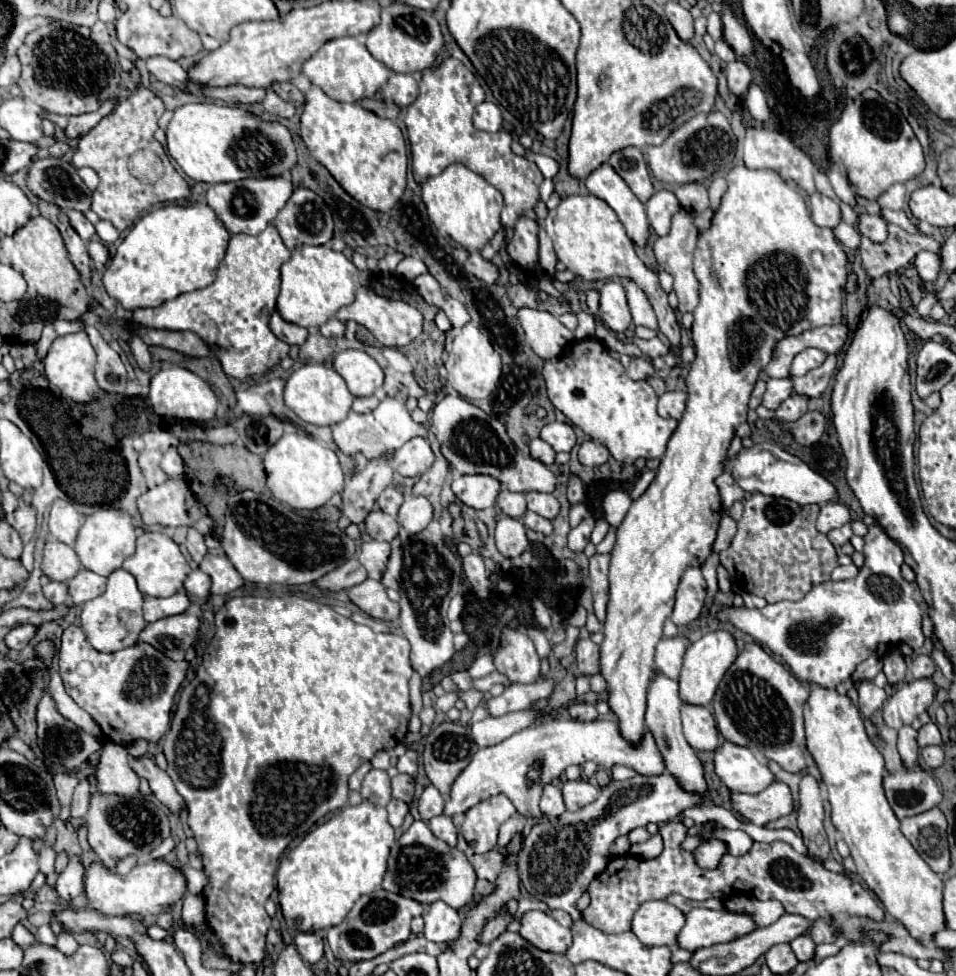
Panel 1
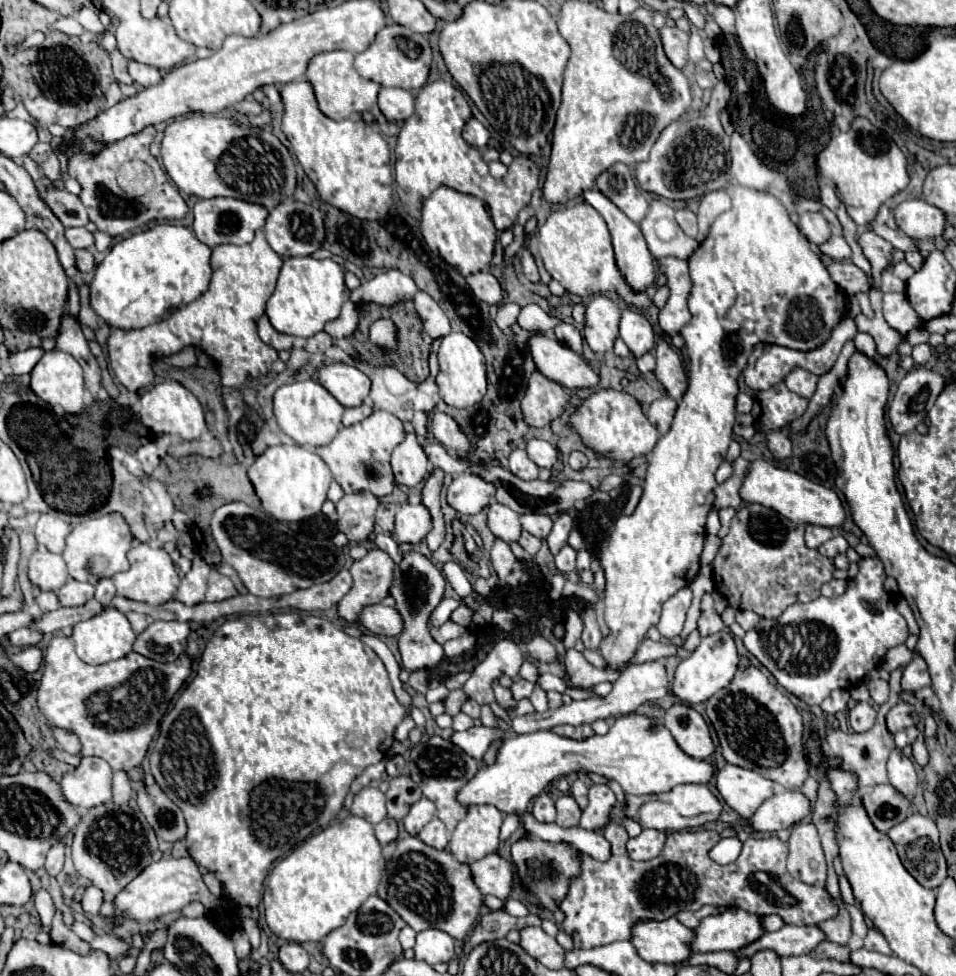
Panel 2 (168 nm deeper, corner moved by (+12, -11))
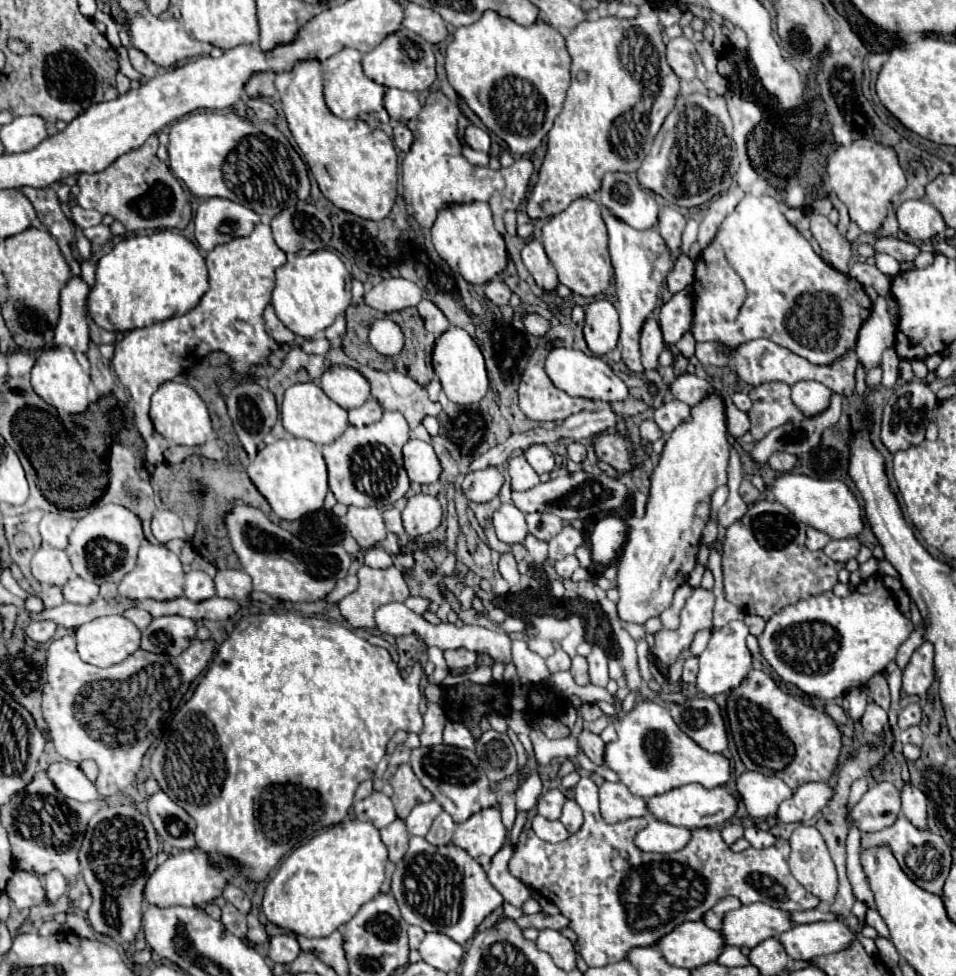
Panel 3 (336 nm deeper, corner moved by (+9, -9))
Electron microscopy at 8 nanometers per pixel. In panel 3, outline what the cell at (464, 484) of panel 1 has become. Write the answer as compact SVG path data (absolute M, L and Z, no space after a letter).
M490 466L486 470L476 470L476 472L466 474L462 482L462 492L470 502L482 504L496 498L502 484L504 484L502 474L498 472L498 468Z

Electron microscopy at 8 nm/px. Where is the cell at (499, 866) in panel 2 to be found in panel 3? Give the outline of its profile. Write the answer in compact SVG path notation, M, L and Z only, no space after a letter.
M510 846L500 848L500 852L494 854L492 864L486 874L488 874L490 884L502 894L502 898L506 902L510 902L512 906L520 908L530 898L530 890L516 876L512 876L508 870L508 860L510 860L512 852L514 850Z

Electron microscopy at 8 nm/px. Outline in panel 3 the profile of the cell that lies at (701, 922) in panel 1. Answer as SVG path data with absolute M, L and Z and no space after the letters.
M762 902L740 906L722 918L720 934L726 946L754 948L766 938L778 938L792 926L790 914Z

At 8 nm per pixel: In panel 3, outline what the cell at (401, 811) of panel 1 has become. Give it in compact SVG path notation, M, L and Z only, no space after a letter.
M396 818L390 826L380 830L380 836L382 836L382 842L388 848L388 858L396 864L400 860L400 856L404 856L404 852L408 850L408 830L406 830L406 824L400 818Z

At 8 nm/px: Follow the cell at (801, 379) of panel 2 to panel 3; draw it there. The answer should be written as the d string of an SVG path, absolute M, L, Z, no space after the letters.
M802 380L792 386L792 400L804 412L804 416L816 416L816 412L828 408L830 394L830 388L814 380Z

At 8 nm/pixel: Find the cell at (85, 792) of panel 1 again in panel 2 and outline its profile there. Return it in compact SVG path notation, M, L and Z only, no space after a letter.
M59 844L59 846L53 846L47 854L47 862L45 862L45 870L49 876L57 876L63 868L63 854L65 854L65 846Z

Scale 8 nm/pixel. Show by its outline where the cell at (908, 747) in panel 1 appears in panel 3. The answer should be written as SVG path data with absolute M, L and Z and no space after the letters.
M904 782L902 786L902 812L916 828L926 828L926 796L912 782Z

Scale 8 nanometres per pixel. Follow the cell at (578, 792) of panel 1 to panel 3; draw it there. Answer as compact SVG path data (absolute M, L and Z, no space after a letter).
M568 800L568 802L564 804L564 808L562 808L560 822L568 828L570 834L574 834L574 832L580 828L582 820L584 820L584 818L582 818L582 810L580 810L580 806L578 806L574 800Z

